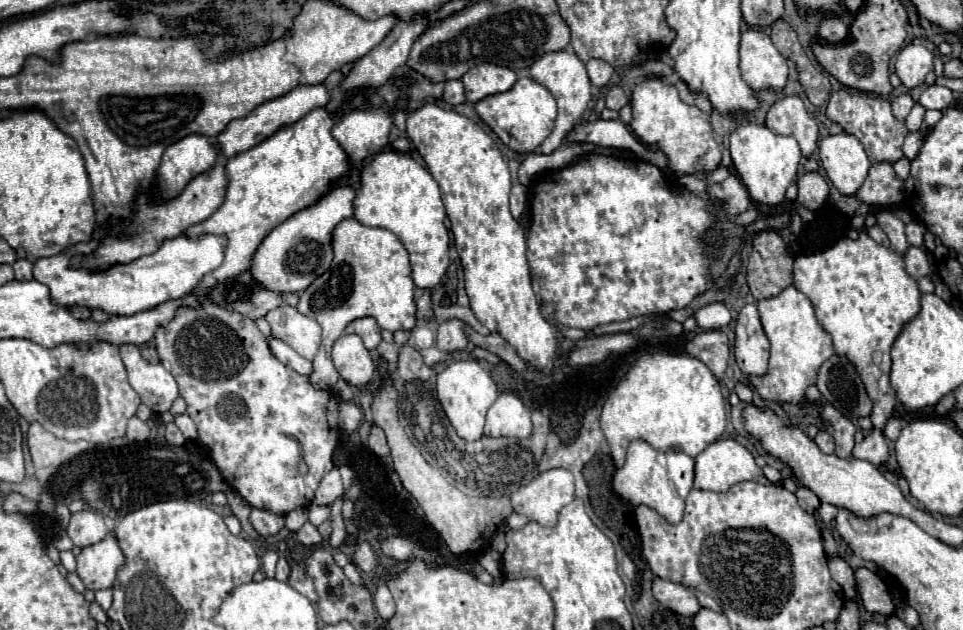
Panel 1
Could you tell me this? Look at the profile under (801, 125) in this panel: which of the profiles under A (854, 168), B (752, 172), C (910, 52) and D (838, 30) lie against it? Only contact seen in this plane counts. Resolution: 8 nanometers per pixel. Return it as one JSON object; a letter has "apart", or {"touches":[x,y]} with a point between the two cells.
{"A":{"touches":[817,144]},"B":{"touches":[787,135]},"C":"apart","D":"apart"}

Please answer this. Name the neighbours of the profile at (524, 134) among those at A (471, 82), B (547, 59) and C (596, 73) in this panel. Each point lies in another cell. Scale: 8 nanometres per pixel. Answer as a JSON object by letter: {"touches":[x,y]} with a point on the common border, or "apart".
{"A":{"touches":[498,93]},"B":{"touches":[554,99]},"C":"apart"}

